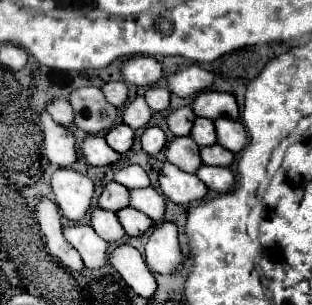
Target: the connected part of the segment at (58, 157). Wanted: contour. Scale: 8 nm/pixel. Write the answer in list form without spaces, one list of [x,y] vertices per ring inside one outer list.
[[[47,111],[41,113],[41,125],[43,125],[45,157],[57,167],[63,167],[63,169],[73,167],[77,161],[73,133],[61,127],[59,123],[55,123]]]

